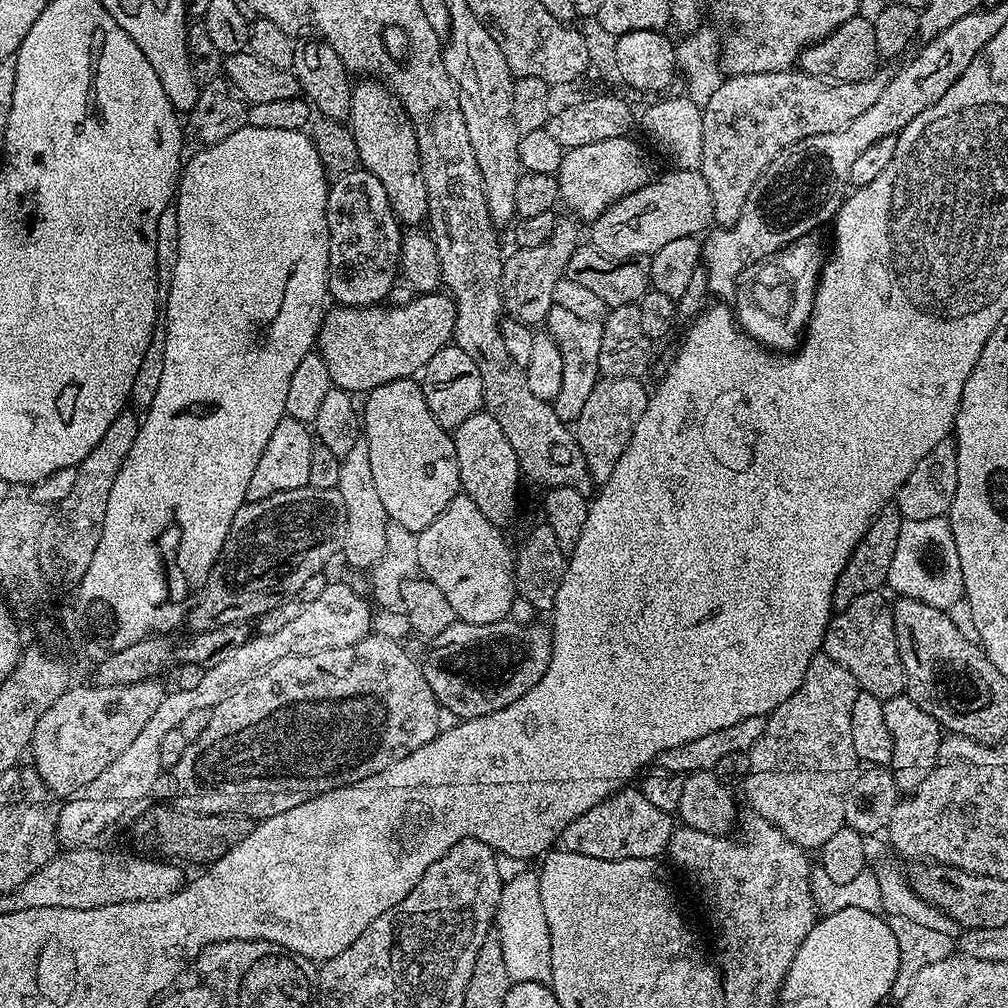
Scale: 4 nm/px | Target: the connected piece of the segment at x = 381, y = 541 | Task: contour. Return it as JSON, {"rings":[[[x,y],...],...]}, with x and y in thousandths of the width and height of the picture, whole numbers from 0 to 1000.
{"rings":[[[358,435],[351,438],[351,446],[337,457],[335,482],[339,498],[343,501],[343,534],[339,545],[339,555],[349,563],[368,565],[381,552],[384,542],[384,526],[387,521],[383,502],[371,482],[371,470],[367,466],[367,446]]]}

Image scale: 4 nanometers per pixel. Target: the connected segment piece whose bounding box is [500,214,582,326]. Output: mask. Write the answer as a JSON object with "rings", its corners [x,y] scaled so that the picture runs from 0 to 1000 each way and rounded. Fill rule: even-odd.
{"rings":[[[560,212],[550,224],[550,232],[538,240],[538,244],[512,246],[509,254],[505,253],[500,260],[496,277],[496,294],[500,298],[500,310],[505,314],[525,323],[536,323],[543,318],[546,308],[550,305],[550,284],[561,277],[565,252],[577,241],[574,217]],[[536,321],[536,322],[532,322]]]}

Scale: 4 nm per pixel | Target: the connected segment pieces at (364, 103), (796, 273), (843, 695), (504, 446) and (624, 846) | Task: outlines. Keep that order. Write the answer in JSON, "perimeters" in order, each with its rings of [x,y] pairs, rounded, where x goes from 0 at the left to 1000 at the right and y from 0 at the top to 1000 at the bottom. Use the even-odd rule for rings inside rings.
{"perimeters":[[[[361,77],[350,86],[347,97],[347,109],[343,122],[349,128],[351,141],[355,141],[357,162],[371,177],[383,185],[383,196],[387,196],[387,204],[394,218],[401,224],[417,224],[422,221],[425,212],[425,197],[423,196],[423,177],[417,164],[417,146],[413,140],[413,130],[409,128],[409,118],[397,103],[397,98],[378,80],[372,77]]],[[[810,232],[797,234],[787,242],[782,242],[764,251],[763,254],[743,261],[730,284],[728,309],[734,324],[744,336],[751,337],[763,347],[773,347],[778,351],[785,350],[797,338],[798,331],[802,327],[810,285],[813,282],[813,271],[817,269],[819,261],[819,242],[816,242],[812,235],[813,233]]],[[[811,649],[800,665],[800,673],[796,673],[796,681],[792,681],[792,685],[788,685],[788,688],[784,692],[780,692],[780,696],[776,696],[776,700],[772,700],[765,706],[756,732],[752,732],[752,736],[748,736],[746,743],[741,746],[744,752],[744,764],[742,765],[742,771],[738,773],[736,785],[742,789],[743,796],[750,804],[749,809],[755,813],[763,813],[768,819],[772,819],[793,841],[813,843],[816,841],[819,835],[823,835],[826,827],[831,827],[831,823],[838,820],[837,793],[839,792],[839,784],[845,775],[845,767],[851,761],[851,755],[847,748],[847,735],[843,729],[843,703],[846,702],[847,692],[851,692],[853,686],[853,682],[849,680],[847,669],[843,669],[843,665],[839,665],[839,661],[831,661],[831,657],[827,657],[827,653]]],[[[483,407],[466,411],[462,419],[450,426],[448,433],[450,446],[454,450],[454,466],[459,491],[464,492],[482,510],[485,518],[493,522],[501,522],[512,512],[512,503],[516,500],[516,476],[518,469],[514,450],[510,450],[510,442],[498,431],[498,423]]],[[[620,780],[593,796],[593,800],[585,800],[581,808],[573,808],[573,812],[569,812],[569,815],[565,815],[565,819],[562,819],[562,823],[556,828],[555,836],[559,844],[581,847],[581,851],[650,853],[662,846],[669,820],[667,813],[664,807],[653,804],[653,800],[645,797],[634,781]]]]}

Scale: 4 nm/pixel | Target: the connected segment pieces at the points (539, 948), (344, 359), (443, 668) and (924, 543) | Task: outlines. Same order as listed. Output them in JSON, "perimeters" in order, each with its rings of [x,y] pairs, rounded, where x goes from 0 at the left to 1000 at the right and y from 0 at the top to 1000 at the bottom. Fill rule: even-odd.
{"perimeters":[[[[533,864],[516,865],[497,878],[492,929],[497,937],[502,964],[509,974],[547,973],[549,950],[546,948],[544,906],[539,902],[536,868]]],[[[435,288],[418,291],[399,305],[331,304],[322,311],[313,345],[325,365],[330,384],[364,391],[383,379],[407,375],[420,368],[427,355],[449,336],[452,315],[448,295]]],[[[501,613],[485,619],[462,619],[453,617],[438,625],[435,637],[419,654],[421,672],[427,677],[427,685],[431,685],[433,694],[441,707],[449,706],[456,714],[474,712],[482,708],[490,708],[490,704],[498,704],[506,696],[518,692],[518,688],[526,686],[542,669],[542,661],[546,661],[548,648],[547,626],[540,628],[530,638],[531,620],[515,619],[507,613]]],[[[939,513],[921,515],[895,515],[891,528],[890,545],[880,569],[880,582],[886,584],[892,592],[907,593],[921,601],[939,606],[946,597],[955,594],[956,577],[954,562],[949,552],[949,543]],[[927,546],[934,546],[931,564],[923,565],[918,559]]]]}

